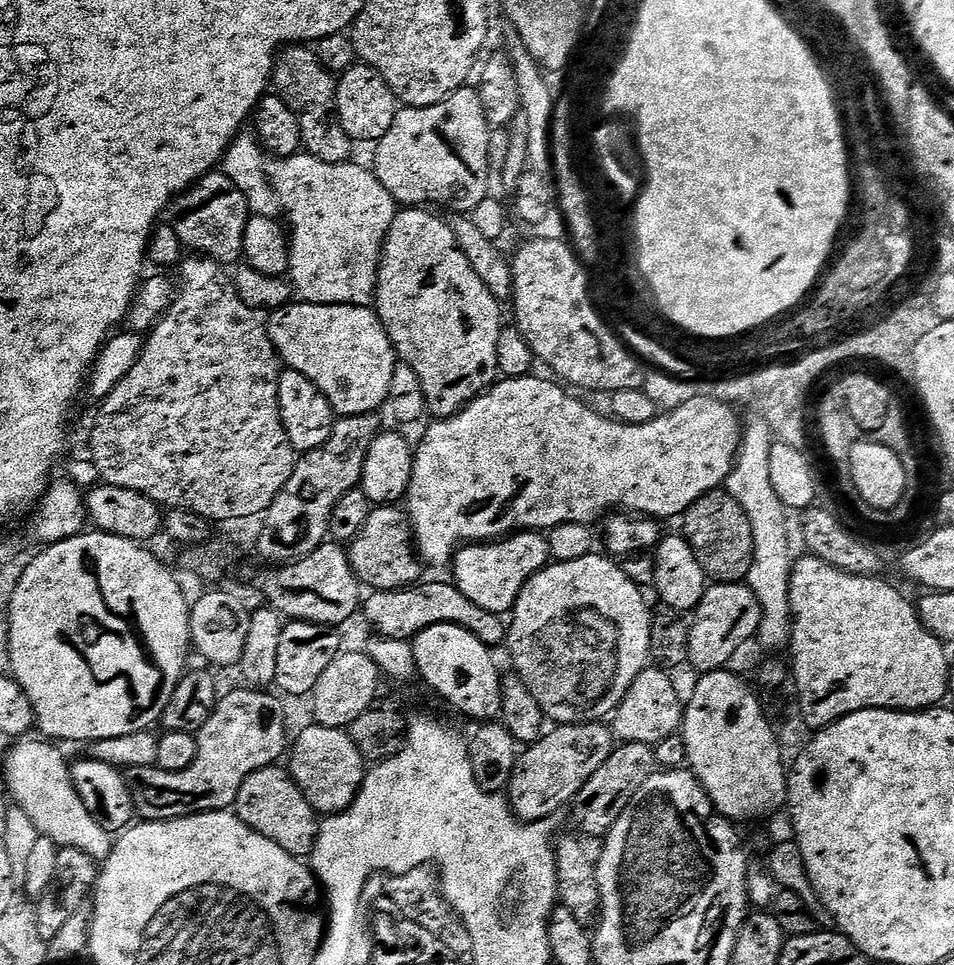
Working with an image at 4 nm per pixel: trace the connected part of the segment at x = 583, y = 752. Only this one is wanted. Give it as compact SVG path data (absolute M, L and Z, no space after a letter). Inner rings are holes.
M607 723L561 724L545 731L539 743L531 745L519 757L518 767L506 789L506 798L512 805L512 815L526 824L551 820L564 807L575 801L577 794L598 774L602 762L618 747L617 737Z

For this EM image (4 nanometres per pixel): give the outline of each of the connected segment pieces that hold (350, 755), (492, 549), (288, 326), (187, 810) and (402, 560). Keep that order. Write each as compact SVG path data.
M313 723L300 737L295 737L290 748L292 779L302 794L320 814L345 812L356 801L364 785L366 761L354 746L351 735L338 728L324 728Z
M539 531L518 532L495 542L466 544L456 554L454 583L470 602L482 606L482 610L508 614L528 579L548 567L551 560L547 535Z
M293 302L286 308L277 308L275 312L267 317L266 323L272 344L276 348L276 355L280 357L281 361L291 371L310 378L310 382L314 382L314 386L318 386L318 390L331 402L333 412L339 414L341 417L367 416L380 410L376 408L381 407L383 409L387 405L390 386L394 382L394 370L398 363L398 357L396 355L396 349L392 347L390 338L386 334L384 323L371 307L363 304L309 304L307 302Z
M248 686L243 687L244 688L238 689L237 692L228 692L225 696L223 693L223 695L217 699L216 707L212 710L211 718L209 718L209 720L206 721L206 723L204 723L204 725L199 729L198 739L200 741L200 745L198 746L198 758L194 758L194 762L189 766L189 768L182 770L181 772L167 772L166 770L159 768L159 766L127 769L126 779L128 781L128 785L130 786L130 792L134 798L134 802L136 803L137 813L139 813L145 821L177 820L183 816L197 816L200 812L222 812L231 809L233 805L235 805L236 799L238 798L238 790L242 790L242 782L246 778L250 778L250 774L254 774L258 770L273 767L273 765L279 761L276 759L278 759L283 752L285 755L286 749L290 744L290 736L288 740L288 720L284 717L284 704L279 700L281 697L279 695L276 695L277 697L271 696L273 693L268 690L253 690Z
M396 506L373 507L370 518L366 518L366 526L362 526L362 534L354 538L347 549L348 561L361 585L377 592L393 592L399 588L410 588L421 583L420 568L422 561L414 543L412 521L407 511Z

